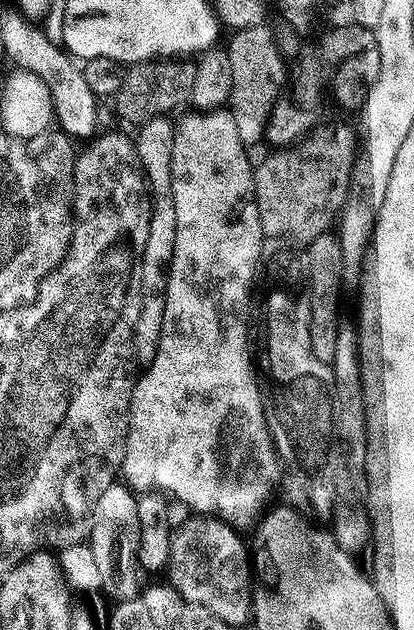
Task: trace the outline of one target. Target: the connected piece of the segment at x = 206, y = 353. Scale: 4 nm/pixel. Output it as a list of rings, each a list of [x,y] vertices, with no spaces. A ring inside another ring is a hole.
[[[191,109],[188,115],[180,114],[175,123],[175,136],[173,137],[173,153],[171,154],[171,188],[173,189],[173,205],[177,209],[177,237],[173,241],[173,257],[171,258],[171,266],[167,273],[167,296],[165,297],[165,321],[161,325],[161,341],[157,345],[157,353],[153,357],[153,361],[146,364],[145,371],[147,375],[140,374],[135,380],[135,388],[133,389],[133,397],[131,398],[131,422],[127,429],[127,448],[125,449],[125,457],[121,468],[121,479],[126,486],[130,487],[132,492],[146,493],[148,491],[160,490],[168,496],[176,495],[181,502],[187,507],[192,507],[192,512],[198,513],[203,517],[214,517],[222,519],[229,526],[236,529],[244,529],[243,527],[254,528],[257,520],[260,518],[259,511],[266,512],[268,510],[267,502],[280,490],[280,469],[278,454],[275,452],[272,439],[268,439],[267,430],[263,424],[263,417],[260,415],[259,396],[255,391],[255,383],[251,380],[251,367],[249,365],[249,343],[251,339],[247,334],[247,306],[251,303],[251,282],[255,279],[255,269],[260,266],[260,255],[263,251],[265,236],[261,229],[261,221],[257,213],[257,205],[255,204],[255,173],[253,163],[247,160],[249,155],[248,148],[244,147],[241,137],[237,137],[237,121],[233,121],[230,110],[227,109]]]

